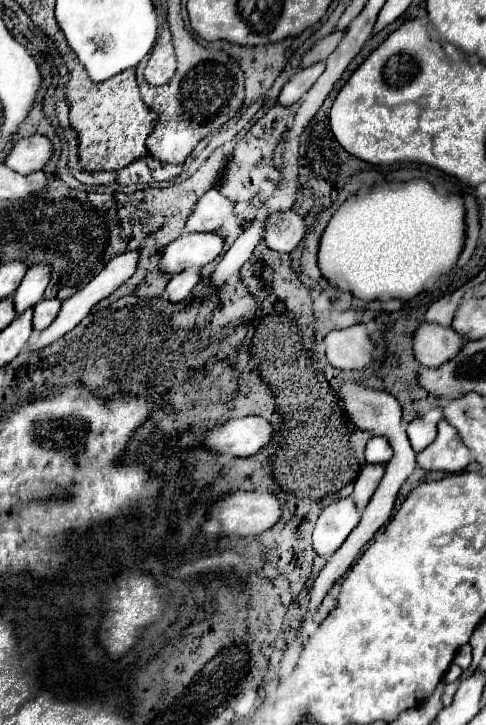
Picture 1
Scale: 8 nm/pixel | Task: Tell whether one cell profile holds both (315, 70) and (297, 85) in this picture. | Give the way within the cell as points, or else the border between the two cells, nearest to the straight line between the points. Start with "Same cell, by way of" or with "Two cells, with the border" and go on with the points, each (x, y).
Same cell, by way of (307, 76)

